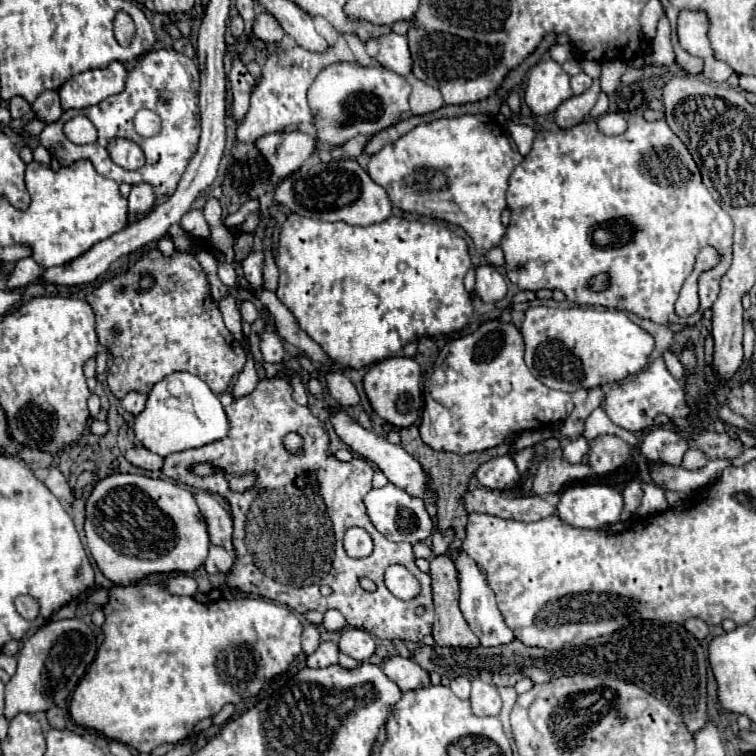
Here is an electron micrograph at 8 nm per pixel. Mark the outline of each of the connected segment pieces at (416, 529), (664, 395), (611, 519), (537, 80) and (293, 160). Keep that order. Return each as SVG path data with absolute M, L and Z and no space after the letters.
M387 484L387 486L379 488L379 490L371 490L371 492L365 496L363 502L365 502L367 514L369 514L371 522L373 522L373 526L375 526L387 540L415 544L415 542L423 542L423 540L429 538L431 532L433 532L433 522L431 522L431 516L427 514L427 510L425 510L423 500L411 498L407 492L399 490L399 488L393 486L393 484Z
M663 358L653 360L645 370L641 370L635 378L625 380L611 388L603 398L603 410L611 418L613 424L639 432L643 428L649 428L653 424L653 418L657 414L667 414L671 420L681 420L691 414L691 404L687 404L685 388L671 376L671 372L665 366Z
M605 484L567 488L557 504L557 514L563 522L577 528L603 528L615 524L623 514L621 492Z
M547 58L531 68L527 76L525 104L533 110L533 114L553 114L561 102L573 96L569 86L569 76L563 72L561 64Z
M275 132L257 138L255 148L271 164L271 184L279 184L313 154L315 138L303 132Z

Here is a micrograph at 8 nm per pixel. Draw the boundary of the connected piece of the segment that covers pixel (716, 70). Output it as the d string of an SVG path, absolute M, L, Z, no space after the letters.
M711 58L711 60L705 62L703 76L709 78L709 80L713 80L713 82L725 82L731 74L733 74L733 68L727 66L725 62L719 62L715 58Z

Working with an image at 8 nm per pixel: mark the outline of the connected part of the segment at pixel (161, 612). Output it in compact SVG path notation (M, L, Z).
M137 584L137 586L127 586L127 588L111 586L107 592L109 592L109 602L103 606L103 612L107 618L103 624L105 640L97 650L93 666L89 666L87 674L75 688L75 692L71 696L69 712L77 724L99 732L109 740L133 746L139 752L153 752L157 746L163 746L169 742L175 744L175 742L187 738L199 720L215 716L225 704L239 704L245 698L257 696L269 684L269 680L273 680L275 676L285 672L301 652L303 624L299 622L299 618L287 606L279 606L279 604L267 602L263 598L237 598L237 600L221 598L221 600L213 600L209 604L201 604L201 602L195 602L195 598L191 598L191 596L173 596L159 584Z

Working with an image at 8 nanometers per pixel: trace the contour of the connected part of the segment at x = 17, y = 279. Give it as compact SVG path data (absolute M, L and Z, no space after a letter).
M21 258L21 260L16 262L12 272L6 284L9 290L33 284L39 278L39 274L41 274L41 266L37 266L37 262L33 258Z

